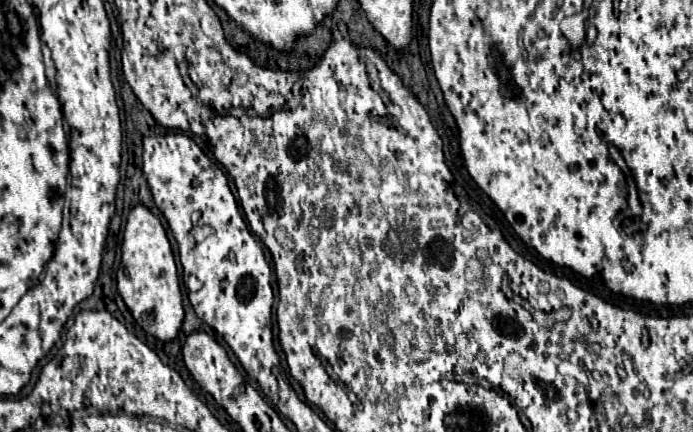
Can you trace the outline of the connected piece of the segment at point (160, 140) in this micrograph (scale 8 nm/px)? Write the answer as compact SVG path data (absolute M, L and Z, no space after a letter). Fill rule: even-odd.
M173 133L173 135L159 135L159 137L145 137L143 139L143 173L147 175L155 205L165 215L177 245L179 245L179 259L183 265L183 281L189 291L189 301L195 313L215 331L219 333L225 343L233 349L237 359L241 361L243 369L251 379L259 383L263 393L273 401L279 403L277 395L277 379L273 375L273 367L279 365L279 353L273 343L273 289L271 289L271 269L261 249L257 237L249 231L239 205L227 185L227 177L219 167L215 167L209 157L199 149L199 145L189 139L187 135ZM213 169L213 177L203 179L203 171ZM229 253L235 253L235 261L229 261Z

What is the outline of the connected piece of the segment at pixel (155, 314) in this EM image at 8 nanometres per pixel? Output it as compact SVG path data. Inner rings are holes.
M137 205L127 217L121 259L129 276L121 266L116 277L117 289L133 319L145 333L153 335L155 339L165 343L173 341L179 335L185 319L177 267L161 221L143 205Z

